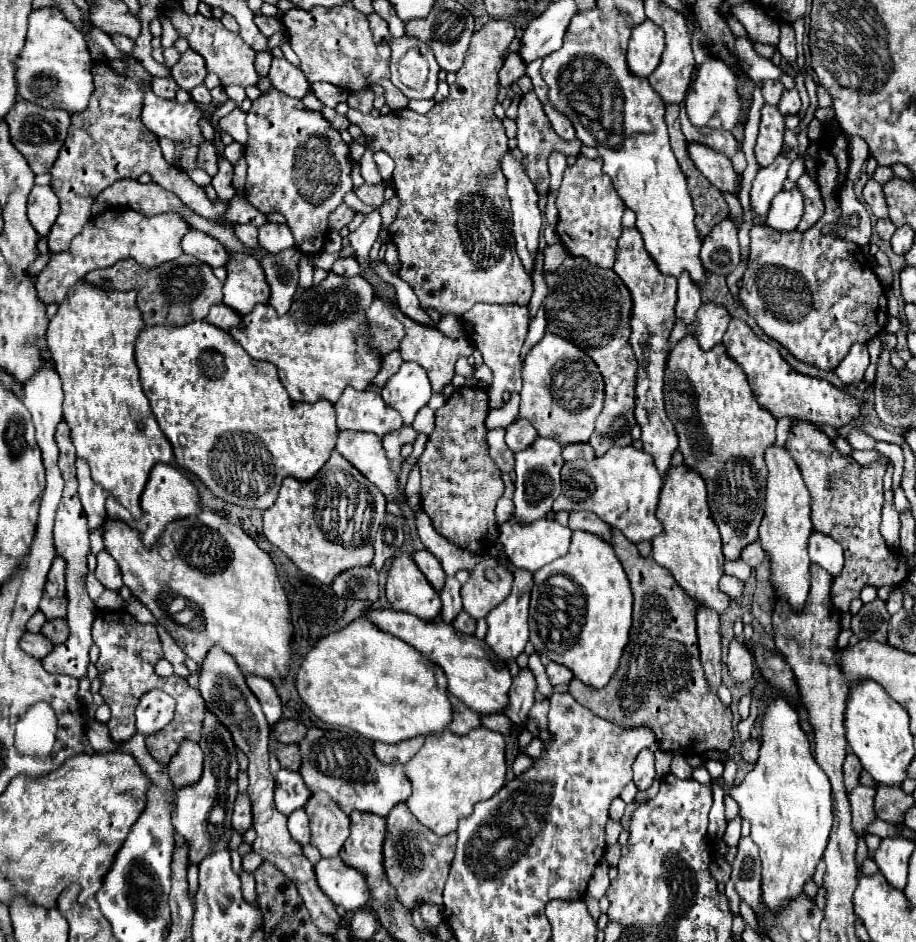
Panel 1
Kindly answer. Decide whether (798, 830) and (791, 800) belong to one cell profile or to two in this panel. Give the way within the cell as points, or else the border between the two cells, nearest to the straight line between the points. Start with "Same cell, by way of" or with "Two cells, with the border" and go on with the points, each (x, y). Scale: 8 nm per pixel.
Same cell, by way of (793, 815)

